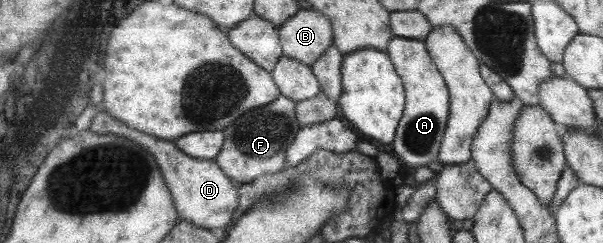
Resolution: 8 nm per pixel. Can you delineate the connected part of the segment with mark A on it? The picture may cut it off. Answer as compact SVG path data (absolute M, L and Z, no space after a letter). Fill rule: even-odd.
M393 37L387 46L395 71L405 85L405 114L398 123L394 142L391 142L392 150L401 162L416 168L435 160L449 120L449 87L426 47L418 39L400 37Z

